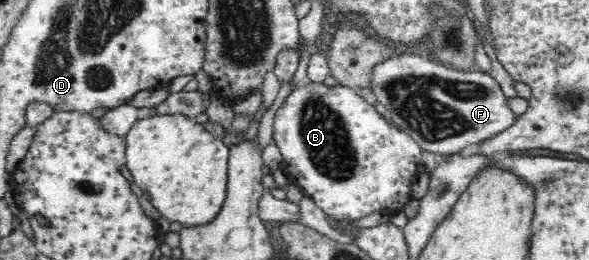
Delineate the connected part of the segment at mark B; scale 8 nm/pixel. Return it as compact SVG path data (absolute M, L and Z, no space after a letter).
M304 81L298 88L293 90L279 110L274 116L273 139L276 146L283 155L281 169L286 174L289 184L295 185L302 190L304 195L309 196L317 206L319 206L327 216L333 217L335 220L341 218L351 218L352 220L359 220L372 213L382 213L387 216L403 210L407 201L412 197L412 184L415 182L417 176L422 170L421 158L422 149L413 140L408 133L389 124L387 118L384 118L369 102L366 102L363 97L359 95L357 89L343 86L341 84L335 86L325 86L323 83L316 83L313 81Z

